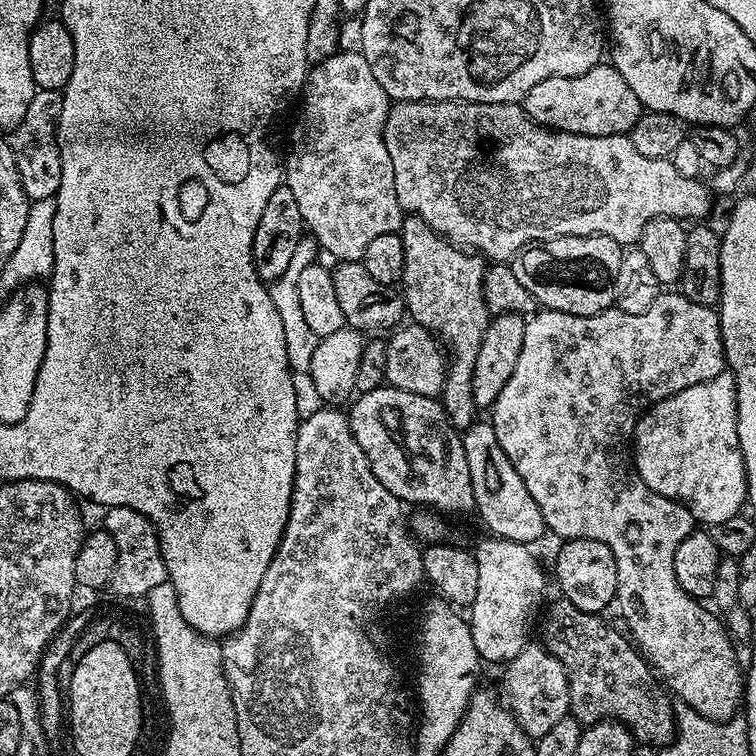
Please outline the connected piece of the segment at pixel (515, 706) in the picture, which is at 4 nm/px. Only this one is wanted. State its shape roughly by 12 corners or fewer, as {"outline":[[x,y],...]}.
{"outline":[[528,643],[503,672],[506,707],[539,738],[569,715],[566,670]]}

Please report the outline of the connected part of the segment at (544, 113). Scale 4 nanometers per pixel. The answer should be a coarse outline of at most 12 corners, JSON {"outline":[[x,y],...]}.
{"outline":[[611,63],[524,95],[529,120],[579,136],[631,133],[642,111]]}

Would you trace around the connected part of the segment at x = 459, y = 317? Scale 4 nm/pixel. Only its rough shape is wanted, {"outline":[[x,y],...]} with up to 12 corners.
{"outline":[[405,215],[404,306],[450,357],[438,399],[478,416],[474,358],[490,319],[486,264]]}

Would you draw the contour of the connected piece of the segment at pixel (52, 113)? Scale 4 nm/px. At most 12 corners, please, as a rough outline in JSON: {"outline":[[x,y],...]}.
{"outline":[[41,88],[12,152],[29,201],[62,182],[61,93]]}

